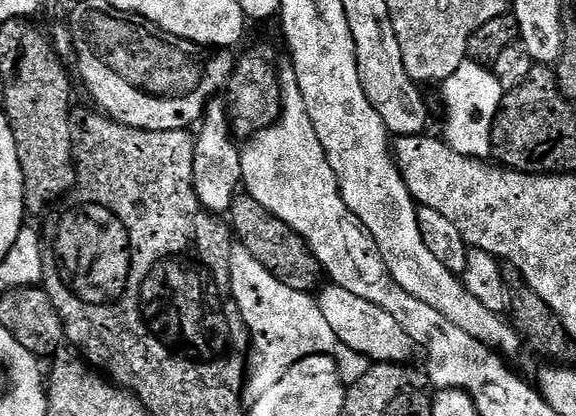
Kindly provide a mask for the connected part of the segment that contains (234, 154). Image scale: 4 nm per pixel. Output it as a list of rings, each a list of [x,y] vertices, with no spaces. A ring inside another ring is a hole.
[[[216,97],[207,105],[199,128],[196,132],[193,163],[194,190],[205,210],[223,215],[230,210],[240,190],[243,176],[241,175],[242,152],[233,136],[229,107],[222,98]]]

